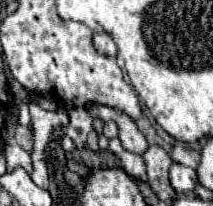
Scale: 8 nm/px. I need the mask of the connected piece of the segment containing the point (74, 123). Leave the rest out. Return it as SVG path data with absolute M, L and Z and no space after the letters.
M75 108L69 114L69 124L67 124L67 136L73 138L77 148L83 148L87 142L87 134L91 130L91 116L87 114L85 108Z

